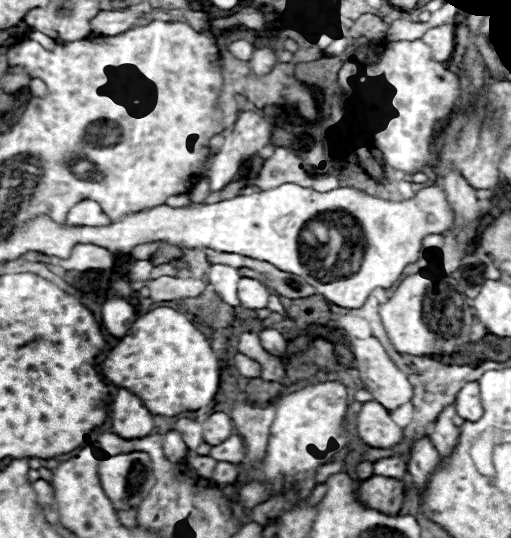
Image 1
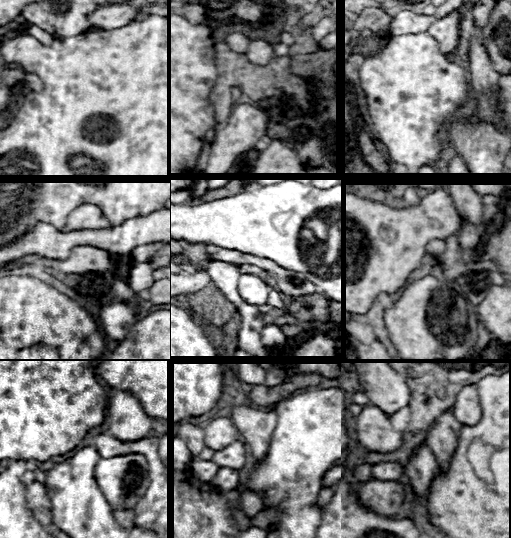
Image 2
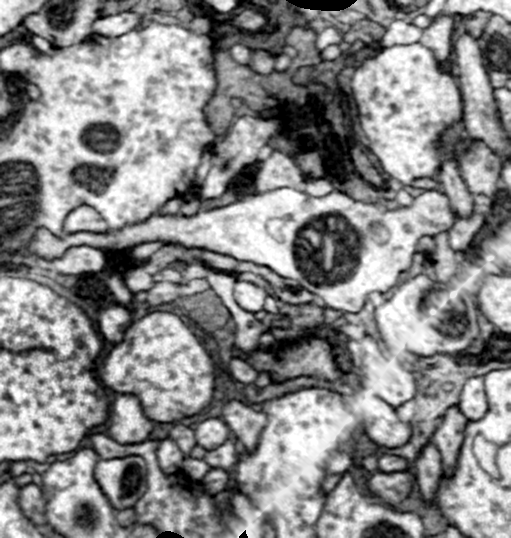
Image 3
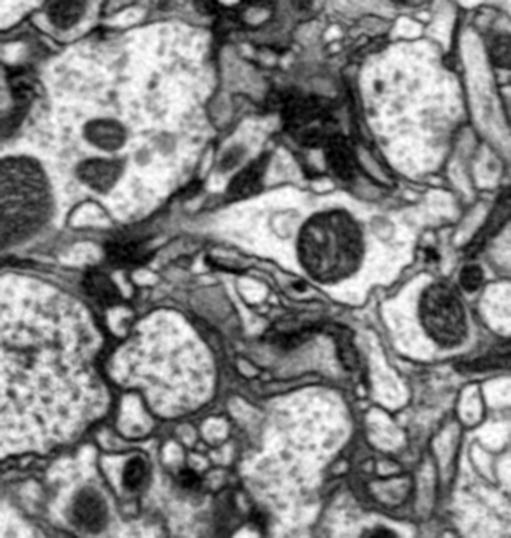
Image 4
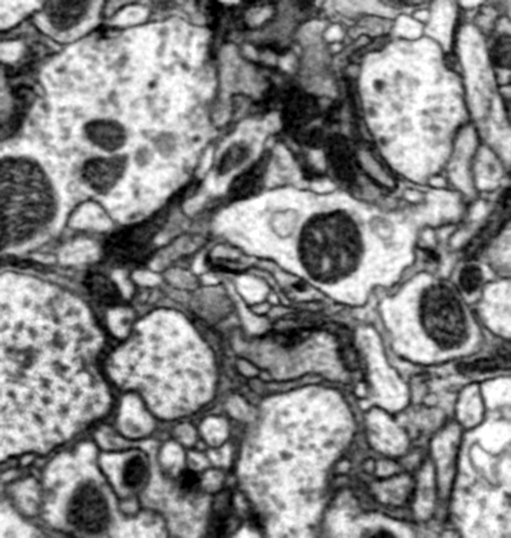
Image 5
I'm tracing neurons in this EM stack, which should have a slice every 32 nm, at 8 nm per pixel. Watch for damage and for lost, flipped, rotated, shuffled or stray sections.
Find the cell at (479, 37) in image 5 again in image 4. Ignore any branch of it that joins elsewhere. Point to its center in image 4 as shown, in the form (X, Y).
(488, 114)

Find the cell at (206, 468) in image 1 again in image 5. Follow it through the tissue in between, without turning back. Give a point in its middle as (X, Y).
(197, 460)

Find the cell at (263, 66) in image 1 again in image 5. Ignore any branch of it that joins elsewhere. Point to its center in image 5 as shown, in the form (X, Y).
(269, 59)

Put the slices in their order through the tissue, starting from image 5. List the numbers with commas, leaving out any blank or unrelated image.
5, 4, 3, 2, 1

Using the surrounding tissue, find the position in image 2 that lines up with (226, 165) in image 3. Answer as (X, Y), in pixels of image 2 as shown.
(225, 154)

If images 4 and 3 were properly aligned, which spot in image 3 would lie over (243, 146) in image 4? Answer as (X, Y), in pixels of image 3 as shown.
(239, 150)

